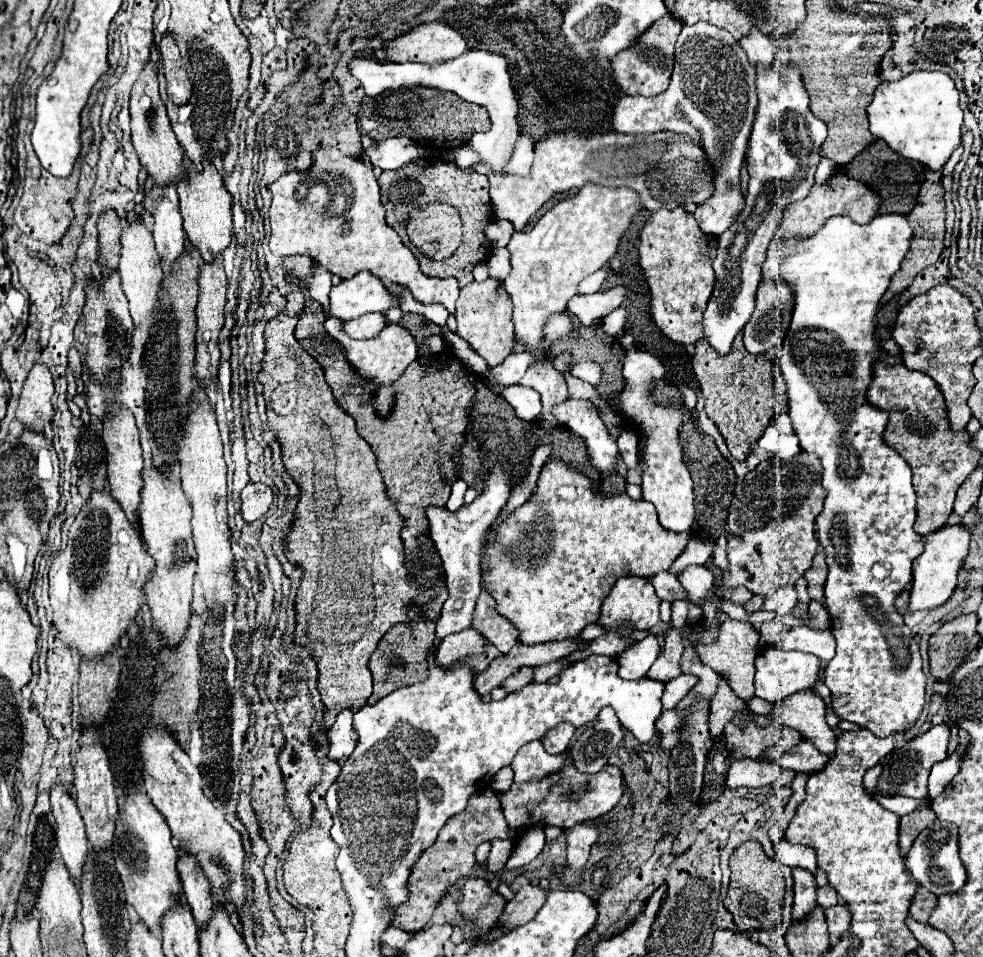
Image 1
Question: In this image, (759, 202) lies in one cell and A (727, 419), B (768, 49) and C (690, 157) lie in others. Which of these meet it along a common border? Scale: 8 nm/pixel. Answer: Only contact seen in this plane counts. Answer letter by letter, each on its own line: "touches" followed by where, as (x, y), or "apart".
A: touches (716, 350)
B: touches (763, 65)
C: apart

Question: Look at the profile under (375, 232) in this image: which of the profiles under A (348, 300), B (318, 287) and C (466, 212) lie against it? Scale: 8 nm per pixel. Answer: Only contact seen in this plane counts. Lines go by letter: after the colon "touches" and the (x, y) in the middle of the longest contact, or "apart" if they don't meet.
A: touches (363, 271)
B: touches (325, 268)
C: touches (406, 244)

